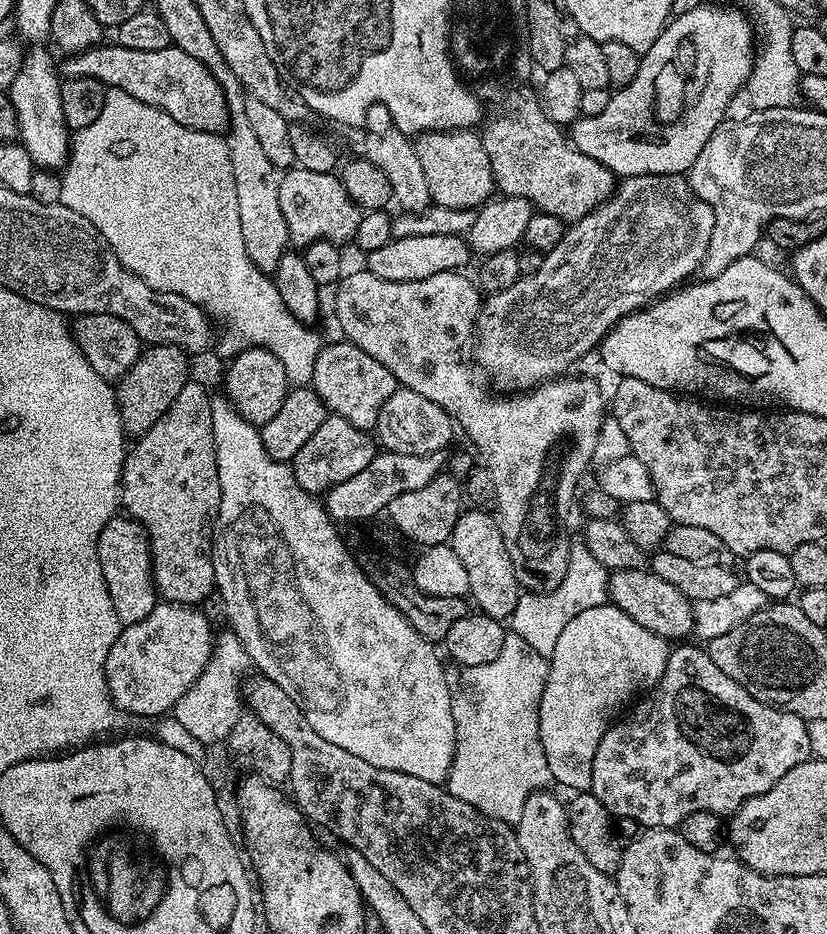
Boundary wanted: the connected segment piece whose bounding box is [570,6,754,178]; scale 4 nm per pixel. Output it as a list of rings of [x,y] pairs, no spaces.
[[[701,6],[690,8],[669,19],[654,46],[650,46],[650,50],[641,55],[638,74],[634,74],[634,78],[624,88],[617,88],[612,92],[610,102],[606,102],[606,110],[602,110],[602,114],[581,116],[570,125],[572,147],[594,158],[620,178],[678,176],[687,173],[700,157],[700,152],[714,130],[721,127],[723,120],[720,119],[723,118],[732,95],[739,88],[741,91],[752,75],[754,24],[743,11],[740,12],[735,12],[732,8]]]

